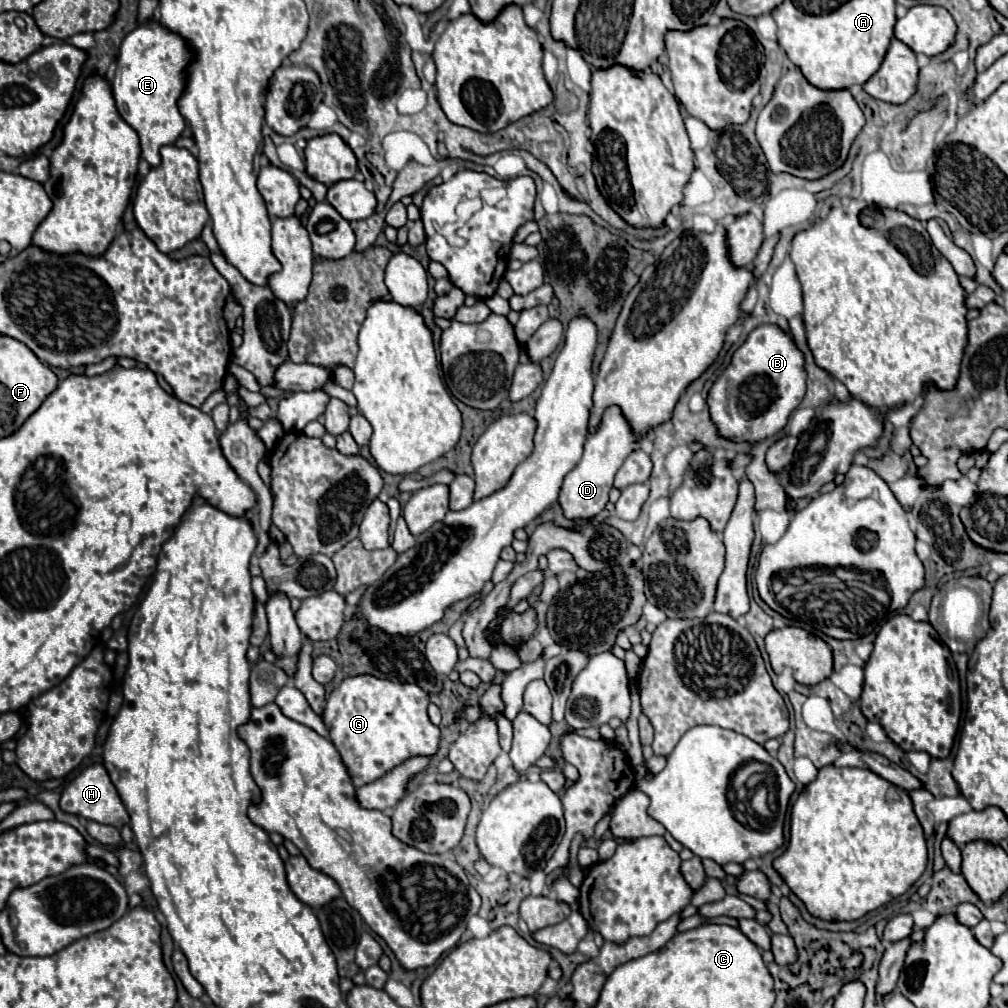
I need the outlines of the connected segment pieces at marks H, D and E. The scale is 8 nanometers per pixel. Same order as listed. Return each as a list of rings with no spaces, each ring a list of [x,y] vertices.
[[[94,763],[94,765],[86,767],[76,779],[72,779],[66,785],[66,789],[62,791],[62,797],[60,797],[60,807],[66,813],[80,815],[84,819],[98,821],[98,823],[104,823],[104,825],[112,825],[112,827],[118,827],[118,829],[122,829],[124,825],[130,823],[128,811],[126,811],[120,795],[116,791],[116,787],[112,785],[106,769],[100,763]]]
[[[608,407],[606,413],[602,415],[602,423],[594,435],[588,435],[584,443],[584,455],[580,463],[566,475],[562,491],[560,491],[560,507],[564,511],[566,519],[584,519],[586,515],[598,515],[606,503],[608,503],[608,493],[614,483],[614,475],[626,455],[634,449],[638,449],[640,443],[636,443],[626,419],[622,417],[618,407]]]
[[[160,23],[140,25],[126,35],[116,61],[114,101],[120,117],[138,133],[142,159],[150,167],[160,165],[160,147],[172,145],[184,131],[186,121],[178,111],[178,97],[186,81],[186,65],[192,59],[182,37],[166,31]]]

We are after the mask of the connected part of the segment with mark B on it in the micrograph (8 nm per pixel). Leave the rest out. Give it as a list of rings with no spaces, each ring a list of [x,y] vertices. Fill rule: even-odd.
[[[776,325],[756,327],[732,355],[730,365],[708,393],[712,421],[720,435],[734,441],[756,443],[780,431],[806,391],[804,357],[792,337]]]

